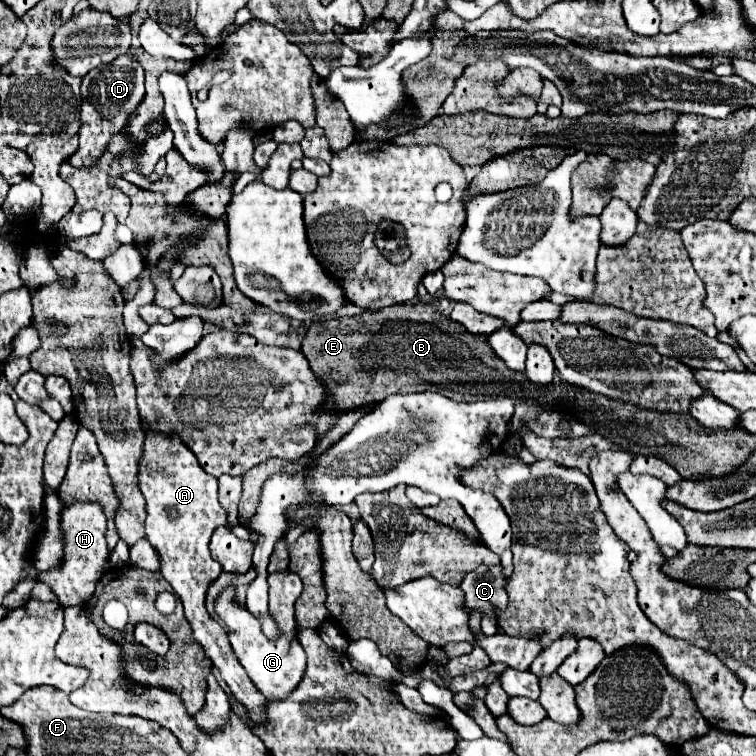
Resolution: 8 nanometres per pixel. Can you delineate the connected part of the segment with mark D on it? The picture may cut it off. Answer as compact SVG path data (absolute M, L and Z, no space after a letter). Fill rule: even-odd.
M126 54L116 58L110 64L102 64L100 68L90 70L82 78L82 108L80 108L80 148L74 156L70 156L70 164L90 166L96 162L96 158L102 154L106 142L122 132L128 126L128 120L132 112L138 108L138 104L144 100L144 68L140 62L136 62L134 56Z

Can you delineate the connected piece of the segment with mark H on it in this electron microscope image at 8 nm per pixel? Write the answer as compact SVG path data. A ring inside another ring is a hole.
M74 502L70 506L62 506L60 510L60 526L64 534L64 556L62 562L42 574L38 574L38 582L50 586L52 594L58 602L66 606L80 606L90 600L94 594L96 582L102 578L108 566L108 544L106 544L106 514L98 502Z

